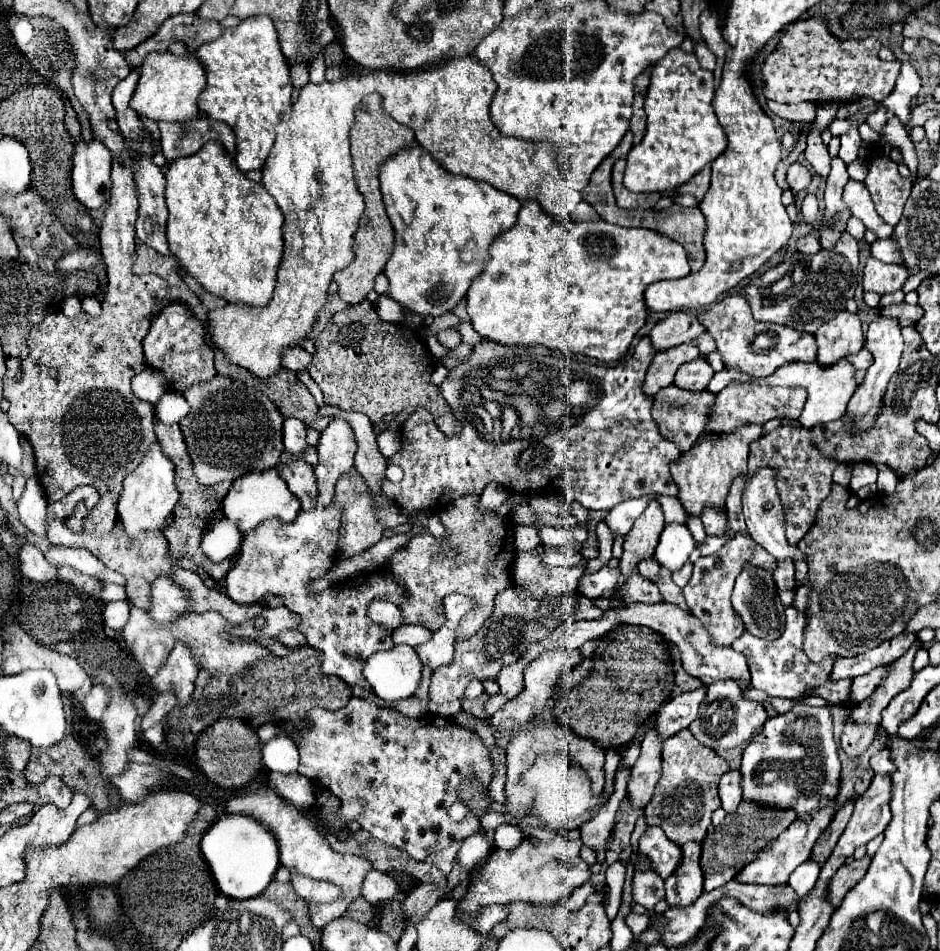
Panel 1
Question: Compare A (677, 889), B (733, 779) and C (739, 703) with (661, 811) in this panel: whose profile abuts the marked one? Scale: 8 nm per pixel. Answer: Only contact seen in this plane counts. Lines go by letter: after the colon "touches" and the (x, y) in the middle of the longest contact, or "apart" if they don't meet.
A: touches (692, 840)
B: touches (718, 787)
C: touches (700, 741)

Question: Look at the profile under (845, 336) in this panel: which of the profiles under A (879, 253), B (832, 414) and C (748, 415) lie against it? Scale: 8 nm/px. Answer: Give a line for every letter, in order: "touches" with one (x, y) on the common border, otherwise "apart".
A: apart
B: touches (831, 364)
C: apart

